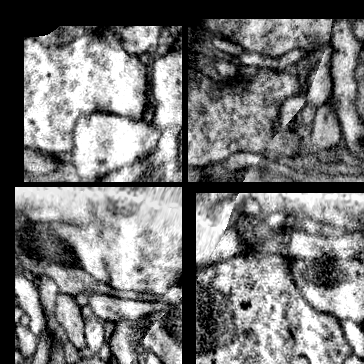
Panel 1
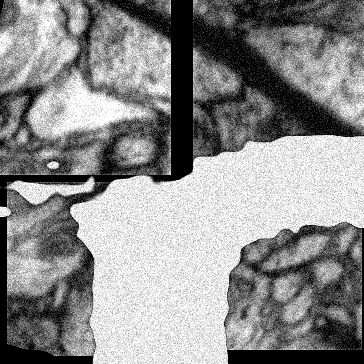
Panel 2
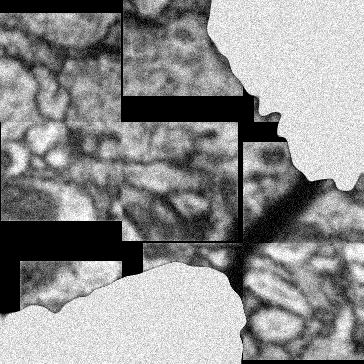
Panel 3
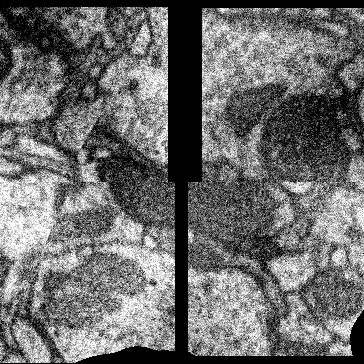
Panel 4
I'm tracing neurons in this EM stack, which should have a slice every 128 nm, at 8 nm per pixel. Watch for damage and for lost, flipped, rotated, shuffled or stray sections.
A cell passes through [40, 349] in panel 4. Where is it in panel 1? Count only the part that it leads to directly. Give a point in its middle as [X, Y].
[69, 317]

